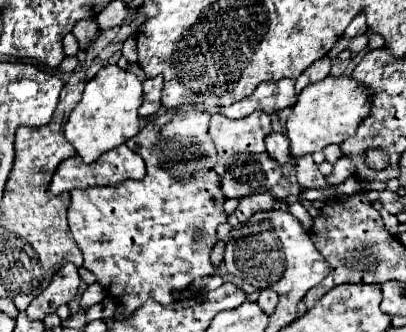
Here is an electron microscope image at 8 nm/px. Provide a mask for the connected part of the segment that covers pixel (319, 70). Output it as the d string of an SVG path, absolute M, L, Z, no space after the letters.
M322 57L320 61L314 61L298 79L296 79L296 93L300 93L306 85L318 83L330 73L330 57Z

